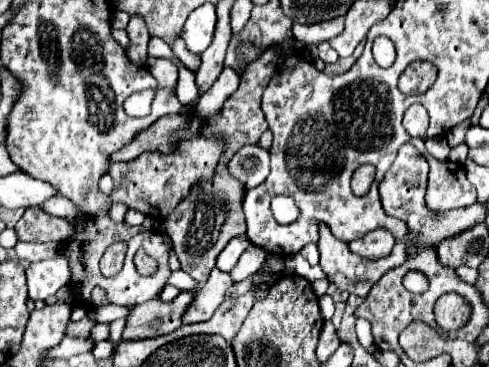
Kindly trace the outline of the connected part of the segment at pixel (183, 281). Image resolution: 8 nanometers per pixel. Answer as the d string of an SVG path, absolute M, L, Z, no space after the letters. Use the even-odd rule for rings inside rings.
M181 269L172 272L167 284L178 286L180 290L190 290L190 288L194 288L194 280Z

